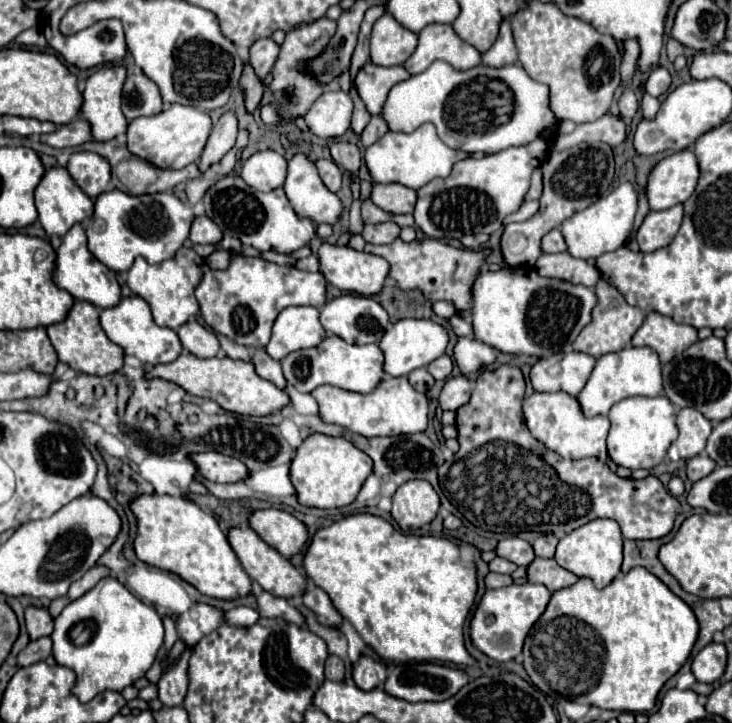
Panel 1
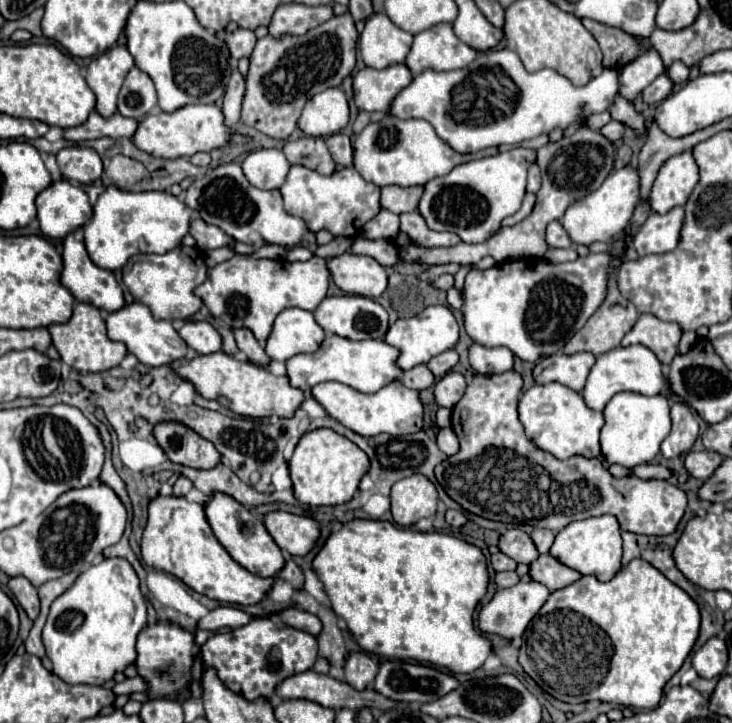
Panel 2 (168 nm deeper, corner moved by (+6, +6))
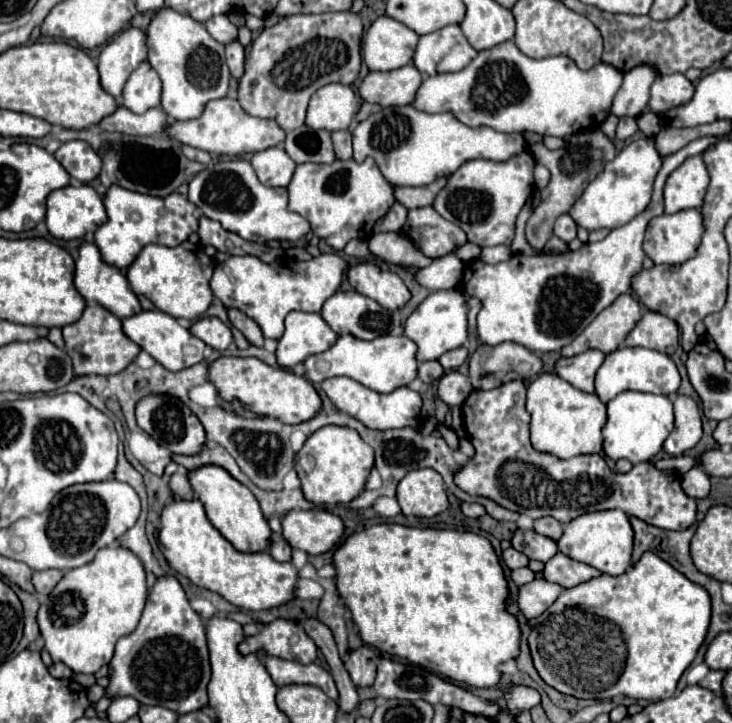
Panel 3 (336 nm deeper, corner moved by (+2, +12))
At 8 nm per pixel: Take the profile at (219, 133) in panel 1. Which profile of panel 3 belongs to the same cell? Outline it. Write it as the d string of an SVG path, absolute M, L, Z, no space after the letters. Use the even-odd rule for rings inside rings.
M233 42L233 44L225 46L225 50L227 50L227 66L231 70L231 76L235 80L241 80L241 76L245 74L245 70L243 70L243 66L245 66L245 50L243 50L243 46L239 42Z

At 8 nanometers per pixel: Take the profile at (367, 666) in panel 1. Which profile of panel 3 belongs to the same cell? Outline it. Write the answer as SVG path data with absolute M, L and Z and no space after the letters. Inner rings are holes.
M361 646L351 652L349 660L345 662L345 668L355 686L371 686L375 680L377 662L379 662L379 652L371 646Z

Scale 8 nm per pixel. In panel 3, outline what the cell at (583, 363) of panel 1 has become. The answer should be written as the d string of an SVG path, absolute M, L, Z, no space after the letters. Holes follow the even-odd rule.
M587 350L571 358L559 358L555 362L555 374L583 392L593 392L593 378L603 360L605 354L601 350Z

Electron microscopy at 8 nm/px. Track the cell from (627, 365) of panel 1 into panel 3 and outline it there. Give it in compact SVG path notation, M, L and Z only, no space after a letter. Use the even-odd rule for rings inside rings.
M621 346L615 352L605 356L605 362L601 364L601 368L597 370L595 376L595 394L599 396L601 402L609 402L611 398L615 398L617 394L625 392L625 390L639 390L639 392L651 392L651 394L675 394L679 388L681 376L677 372L675 362L657 352L657 350L649 350L649 348L627 348Z

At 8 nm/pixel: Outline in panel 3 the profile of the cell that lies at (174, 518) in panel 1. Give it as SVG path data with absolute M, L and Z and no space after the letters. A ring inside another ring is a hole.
M175 500L163 508L157 544L173 570L189 578L195 586L217 592L243 610L269 610L293 598L297 582L295 566L273 560L269 552L245 554L235 550L207 520L199 500Z

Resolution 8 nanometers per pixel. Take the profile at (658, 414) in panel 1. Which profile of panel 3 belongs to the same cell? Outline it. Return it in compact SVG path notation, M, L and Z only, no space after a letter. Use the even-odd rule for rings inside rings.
M621 392L607 402L607 424L603 428L603 450L611 460L627 458L631 464L651 460L673 430L673 402L667 396L647 392Z

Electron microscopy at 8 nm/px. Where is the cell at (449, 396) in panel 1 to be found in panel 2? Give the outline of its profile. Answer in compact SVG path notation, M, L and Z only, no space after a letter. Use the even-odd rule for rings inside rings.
M449 372L435 384L435 402L443 408L453 408L465 394L465 378L459 372Z

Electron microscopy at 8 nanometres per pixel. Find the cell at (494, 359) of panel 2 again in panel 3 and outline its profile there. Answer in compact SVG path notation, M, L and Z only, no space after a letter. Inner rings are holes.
M479 344L469 360L469 378L473 388L491 390L515 378L531 378L541 372L541 366L541 358L521 344Z

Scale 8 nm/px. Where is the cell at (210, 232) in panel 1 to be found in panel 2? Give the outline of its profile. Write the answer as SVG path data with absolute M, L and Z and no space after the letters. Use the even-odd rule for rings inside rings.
M201 218L191 222L191 232L189 234L195 238L195 242L201 250L221 248L221 246L227 246L231 242L231 238L221 228L213 226L213 224L207 224Z

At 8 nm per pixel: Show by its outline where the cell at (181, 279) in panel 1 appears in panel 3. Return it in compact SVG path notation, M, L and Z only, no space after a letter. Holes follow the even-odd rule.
M183 242L175 248L149 244L145 246L135 262L127 268L127 280L133 292L149 298L161 312L173 318L199 318L205 314L213 300L213 292L209 288L209 280L213 276L215 262L205 254L201 244Z

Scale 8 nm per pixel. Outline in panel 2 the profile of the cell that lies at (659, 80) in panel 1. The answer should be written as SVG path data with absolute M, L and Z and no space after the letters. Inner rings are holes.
M661 74L659 78L655 78L655 80L643 90L643 100L645 100L645 104L661 102L661 100L669 98L671 90L673 90L673 82L669 80L667 74Z

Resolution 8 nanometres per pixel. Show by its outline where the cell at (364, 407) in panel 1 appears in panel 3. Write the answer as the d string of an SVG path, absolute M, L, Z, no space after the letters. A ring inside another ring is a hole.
M327 378L321 382L321 390L327 394L327 398L345 414L357 418L359 422L363 422L367 428L373 430L389 430L389 428L405 428L405 426L417 426L421 422L421 406L423 400L419 396L419 392L401 386L389 394L379 394L373 392L369 388L365 388L363 384L355 382L353 378Z

